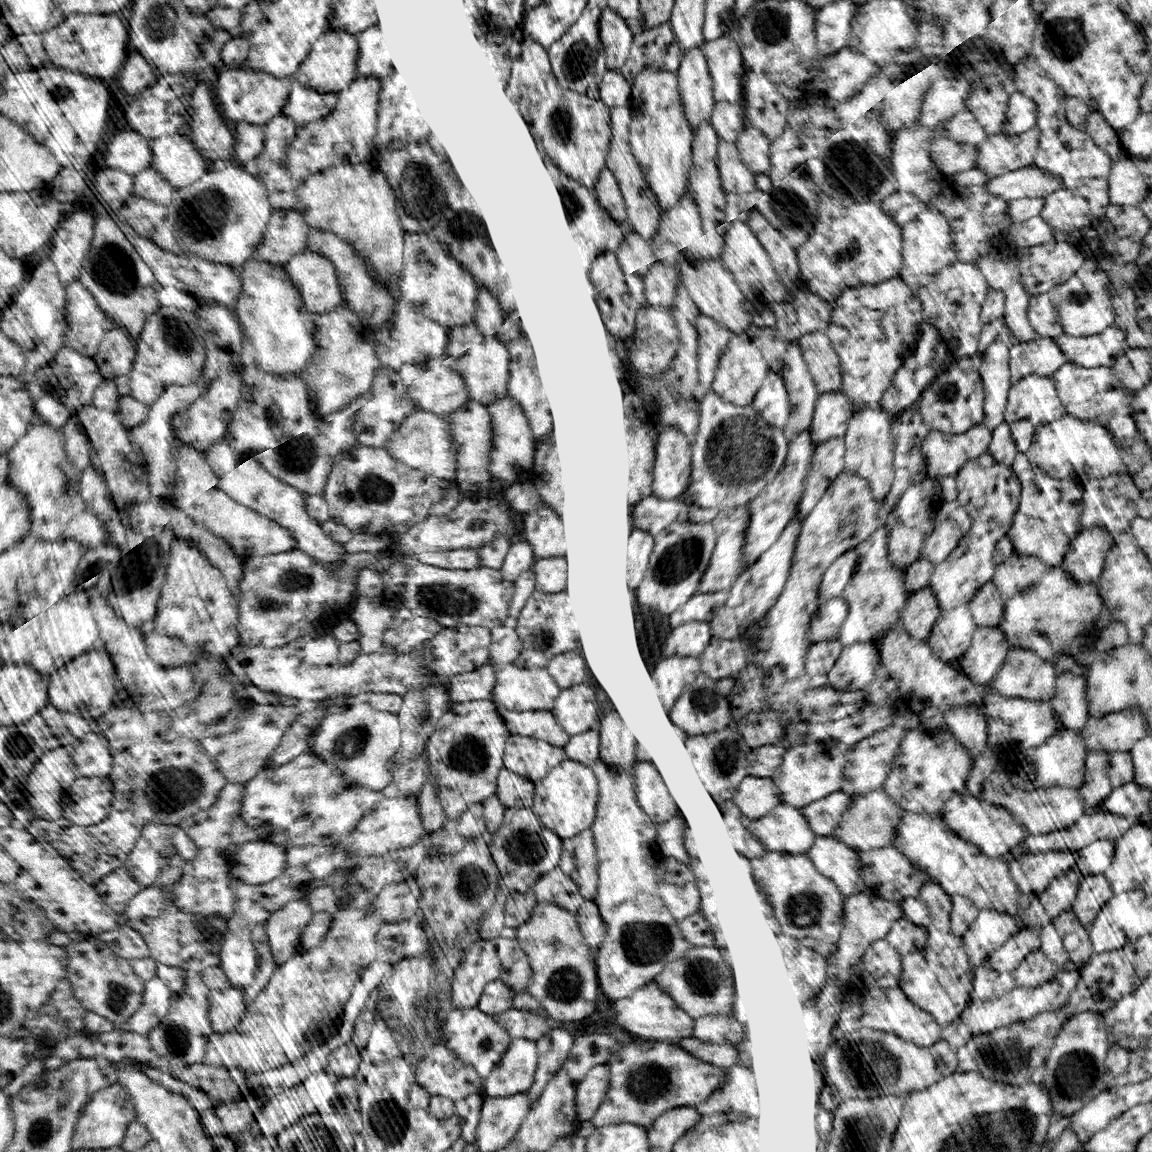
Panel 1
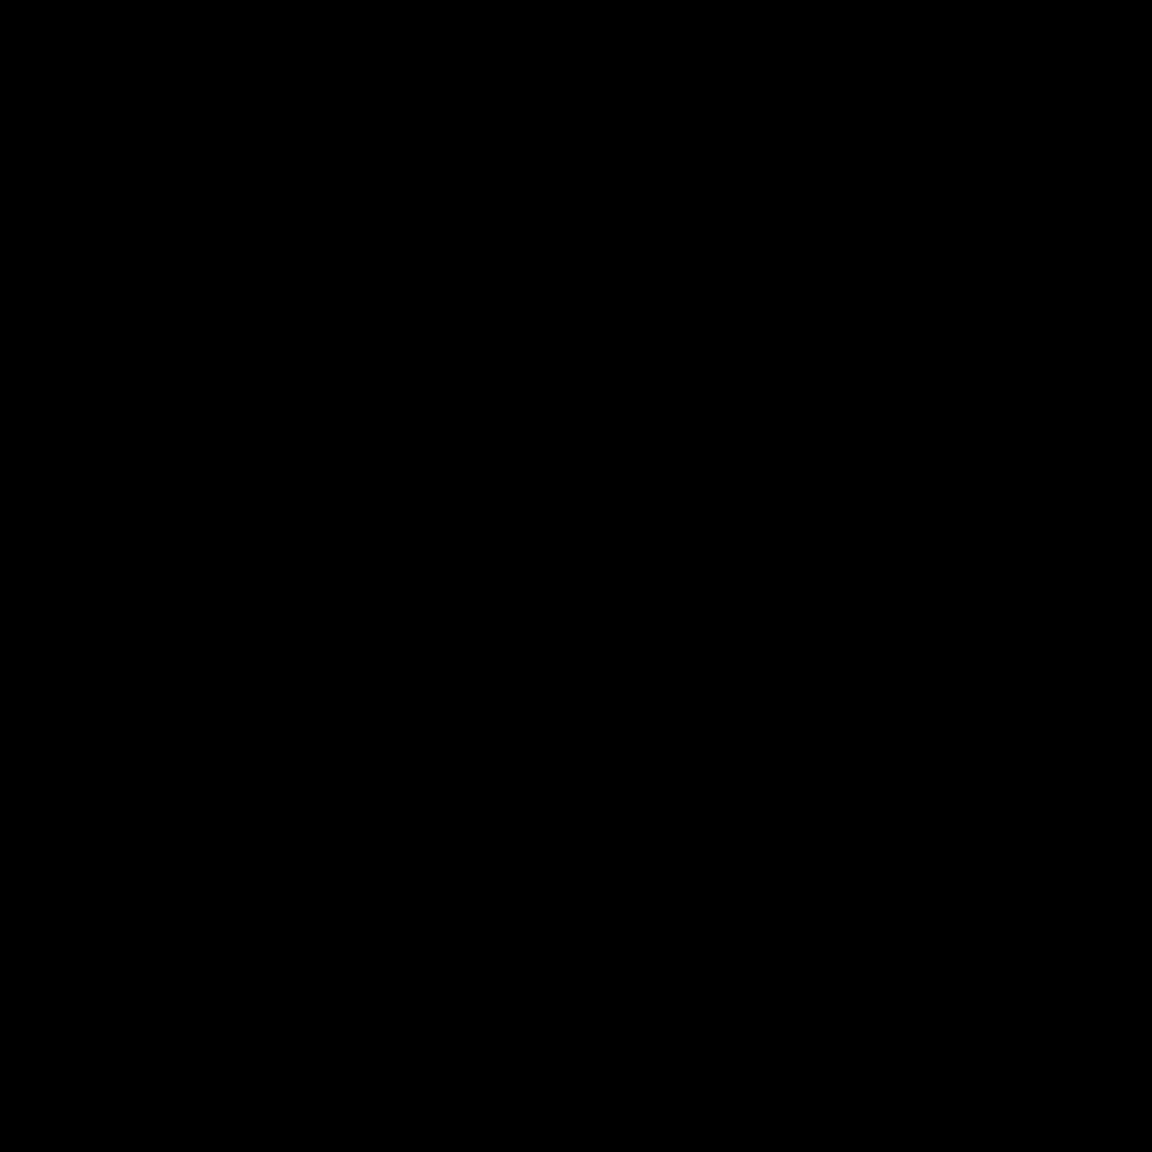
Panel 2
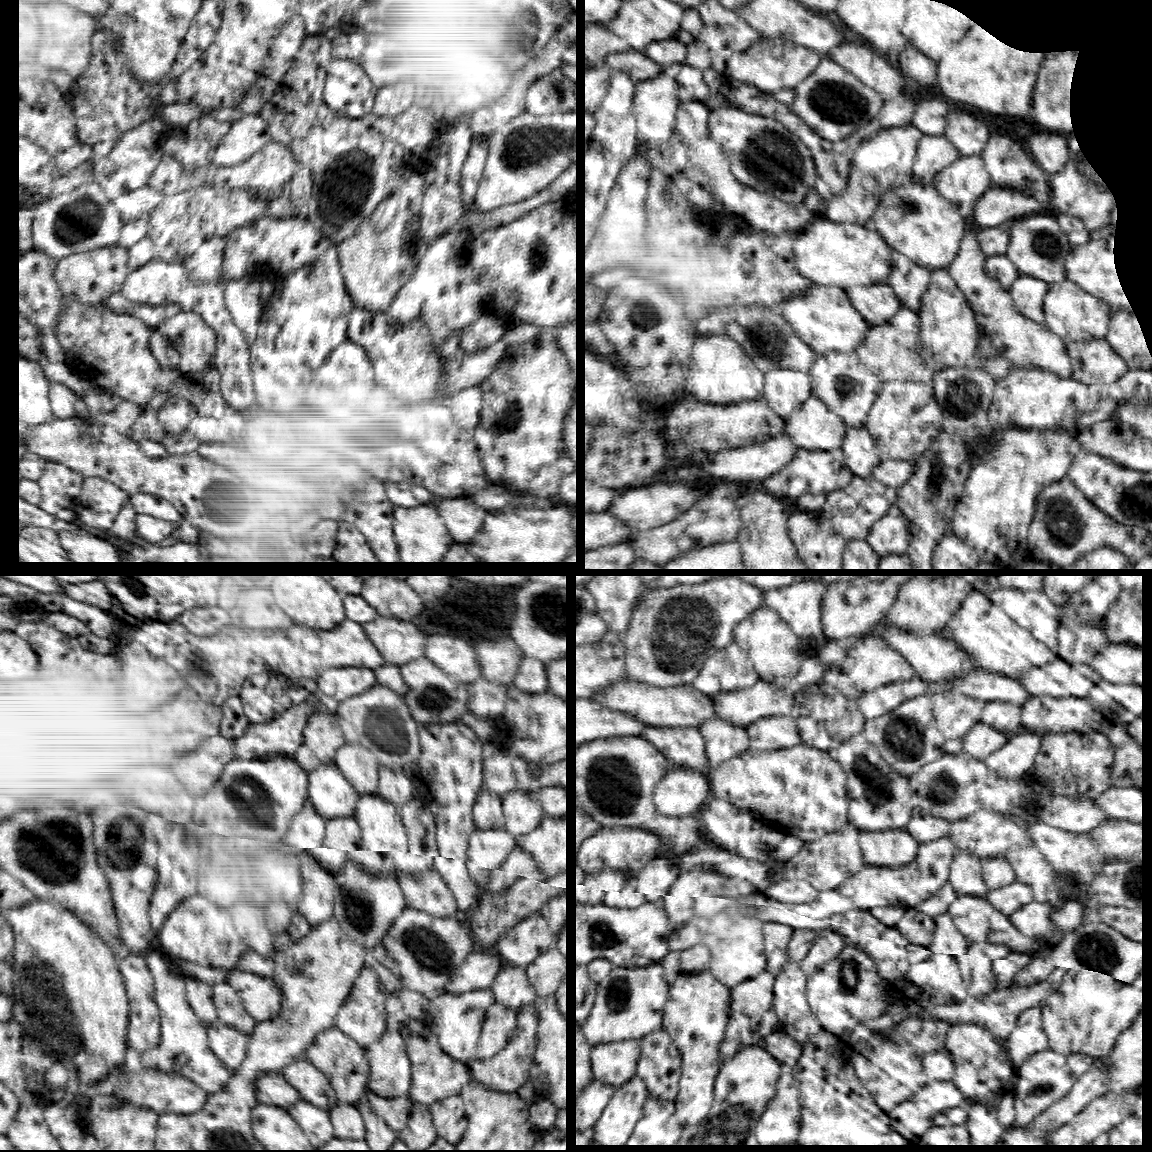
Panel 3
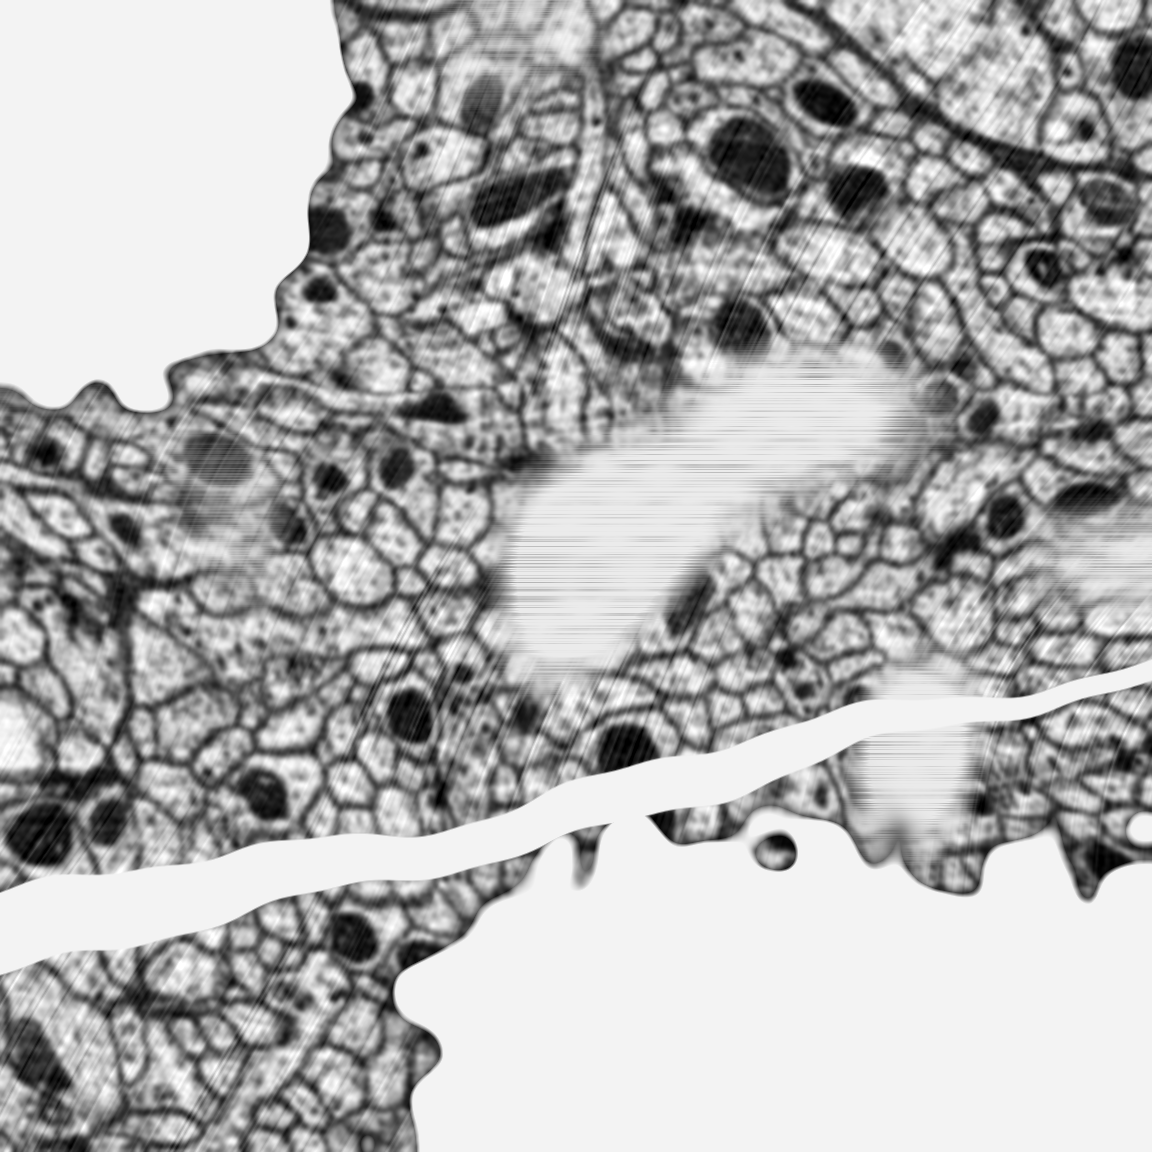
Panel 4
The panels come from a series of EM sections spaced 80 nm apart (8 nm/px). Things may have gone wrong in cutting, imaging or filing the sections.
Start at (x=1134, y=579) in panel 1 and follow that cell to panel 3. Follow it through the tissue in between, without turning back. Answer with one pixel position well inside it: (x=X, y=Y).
(x=584, y=1113)

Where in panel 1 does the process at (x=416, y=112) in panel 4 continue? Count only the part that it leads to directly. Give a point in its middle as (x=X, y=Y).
(x=13, y=693)

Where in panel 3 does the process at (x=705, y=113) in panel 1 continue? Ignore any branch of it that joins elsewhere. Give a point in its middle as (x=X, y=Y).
(x=1062, y=679)

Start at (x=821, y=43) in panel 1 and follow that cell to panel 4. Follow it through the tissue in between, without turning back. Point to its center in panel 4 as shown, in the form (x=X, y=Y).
(x=1075, y=796)

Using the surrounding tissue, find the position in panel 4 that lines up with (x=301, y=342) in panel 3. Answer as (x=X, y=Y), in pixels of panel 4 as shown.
(x=312, y=329)

